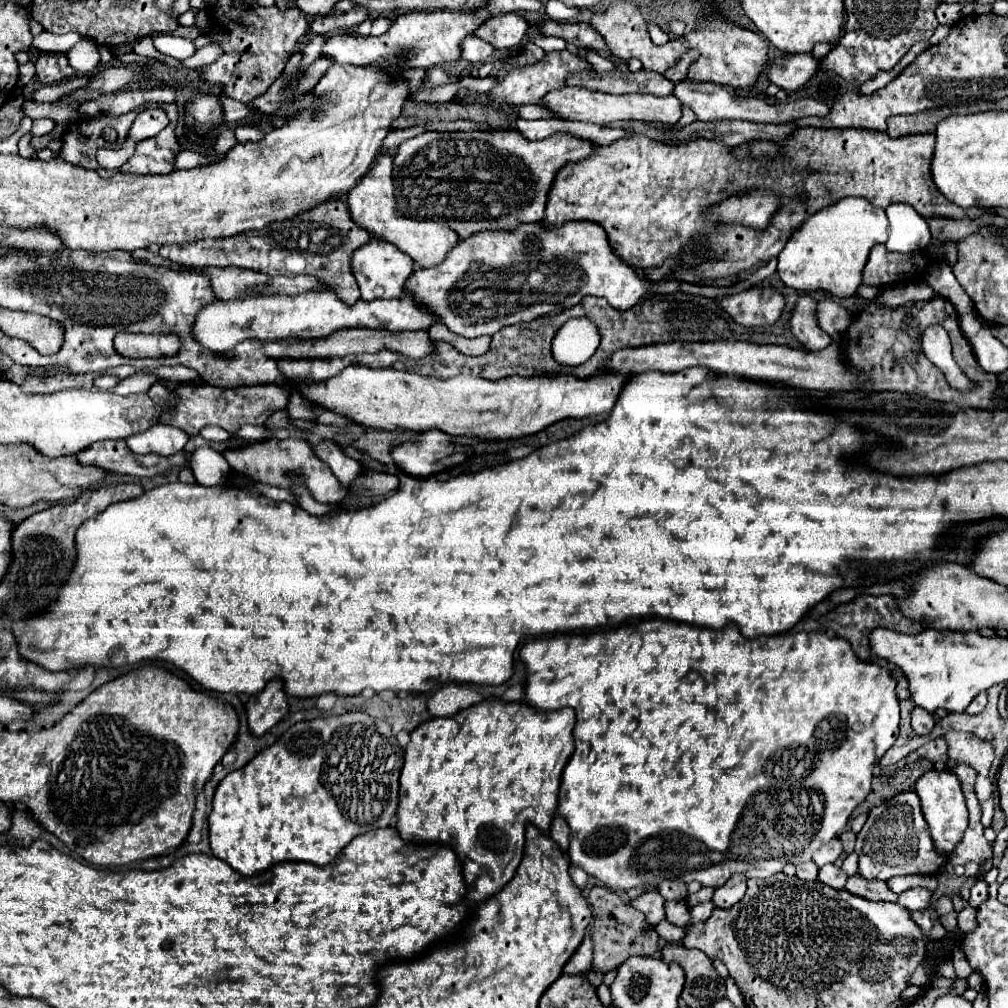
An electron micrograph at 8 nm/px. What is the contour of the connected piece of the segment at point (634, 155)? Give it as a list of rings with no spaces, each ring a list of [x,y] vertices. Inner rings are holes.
[[[802,128],[794,130],[784,140],[776,142],[780,148],[780,156],[772,158],[736,158],[730,146],[726,146],[722,140],[706,140],[698,138],[682,146],[668,146],[656,140],[650,140],[646,136],[630,134],[620,140],[614,140],[606,146],[596,146],[596,152],[592,156],[586,156],[584,160],[566,164],[560,168],[552,182],[552,190],[548,192],[546,210],[542,218],[542,226],[562,226],[572,220],[586,220],[596,222],[606,230],[610,248],[618,258],[622,258],[626,264],[630,264],[636,270],[644,270],[648,266],[658,266],[670,256],[680,256],[682,246],[688,244],[696,230],[706,232],[706,244],[708,250],[698,250],[694,254],[700,256],[712,256],[712,260],[704,262],[700,268],[696,268],[698,274],[708,278],[720,278],[720,276],[732,276],[740,274],[742,270],[748,270],[750,266],[758,262],[768,262],[770,258],[778,256],[782,248],[786,246],[788,238],[794,230],[798,230],[812,212],[818,212],[820,208],[826,208],[828,204],[834,204],[836,200],[842,200],[846,196],[862,196],[870,204],[876,204],[878,208],[888,208],[890,204],[910,204],[920,216],[932,218],[932,216],[944,216],[944,218],[980,218],[980,216],[994,216],[986,208],[968,208],[962,210],[956,204],[950,204],[942,194],[936,192],[932,178],[930,178],[930,160],[934,150],[934,134],[914,134],[914,136],[900,136],[890,138],[886,132],[868,132],[858,128]],[[748,188],[770,188],[782,196],[782,208],[774,214],[770,226],[764,232],[756,232],[752,228],[736,228],[736,226],[716,226],[710,228],[706,224],[704,214],[710,206],[718,204],[726,196],[748,190]],[[806,192],[808,200],[802,204],[798,200],[798,194]],[[932,192],[932,200],[928,200],[928,194]]]

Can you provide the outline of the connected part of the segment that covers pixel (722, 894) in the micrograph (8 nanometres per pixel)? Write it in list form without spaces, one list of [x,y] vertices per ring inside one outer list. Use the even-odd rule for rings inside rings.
[[[732,876],[722,888],[716,888],[714,890],[714,896],[712,896],[712,902],[718,906],[718,908],[730,908],[734,906],[746,892],[746,882],[748,878],[746,876]]]

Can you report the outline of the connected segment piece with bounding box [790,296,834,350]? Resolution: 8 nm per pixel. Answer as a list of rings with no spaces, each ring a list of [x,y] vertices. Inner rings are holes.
[[[802,296],[798,300],[790,320],[790,330],[808,350],[822,350],[834,342],[830,336],[826,336],[826,332],[818,332],[816,300],[812,296]]]

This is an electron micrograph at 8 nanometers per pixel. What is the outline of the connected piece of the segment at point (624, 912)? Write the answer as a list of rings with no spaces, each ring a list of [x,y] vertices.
[[[594,886],[588,894],[588,902],[594,912],[594,924],[592,924],[592,932],[590,932],[590,936],[594,940],[592,970],[596,970],[596,972],[614,970],[630,956],[656,956],[658,934],[656,934],[654,926],[650,926],[646,922],[642,912],[638,912],[630,904],[624,904],[620,900],[620,896],[606,886]]]

